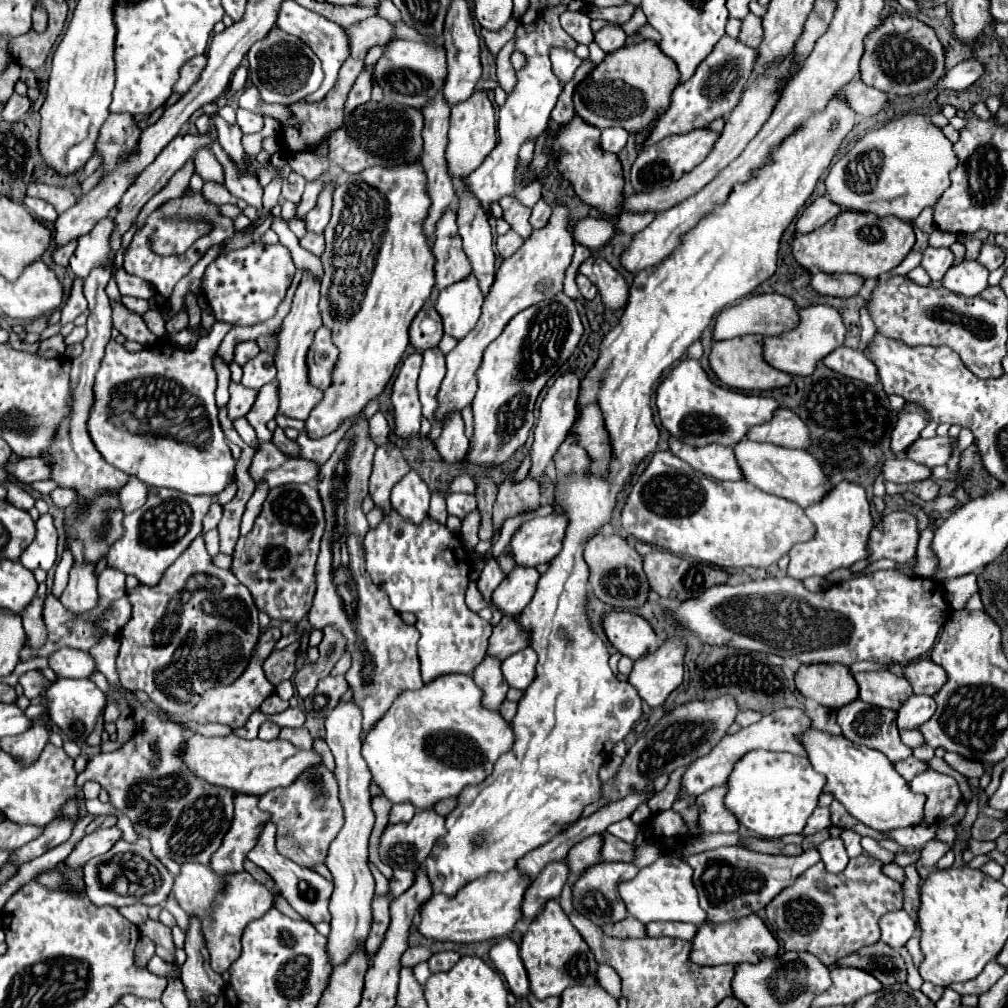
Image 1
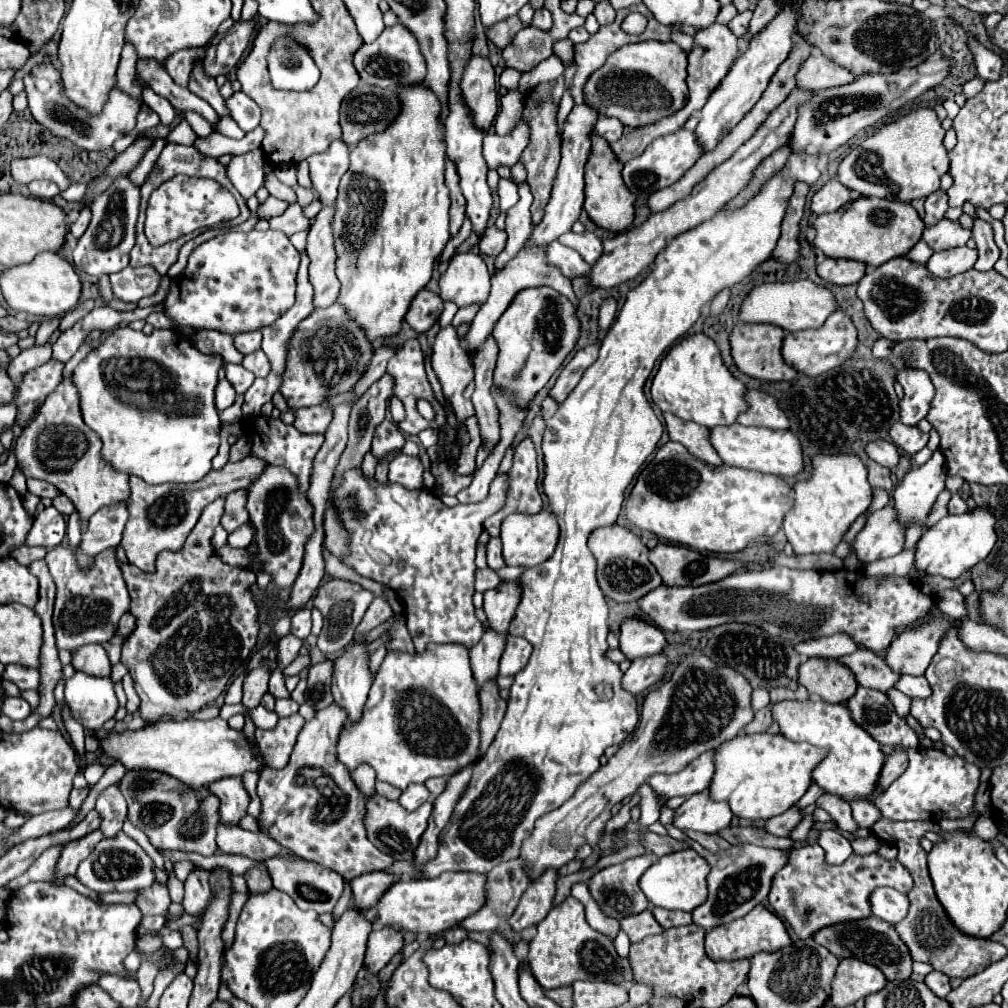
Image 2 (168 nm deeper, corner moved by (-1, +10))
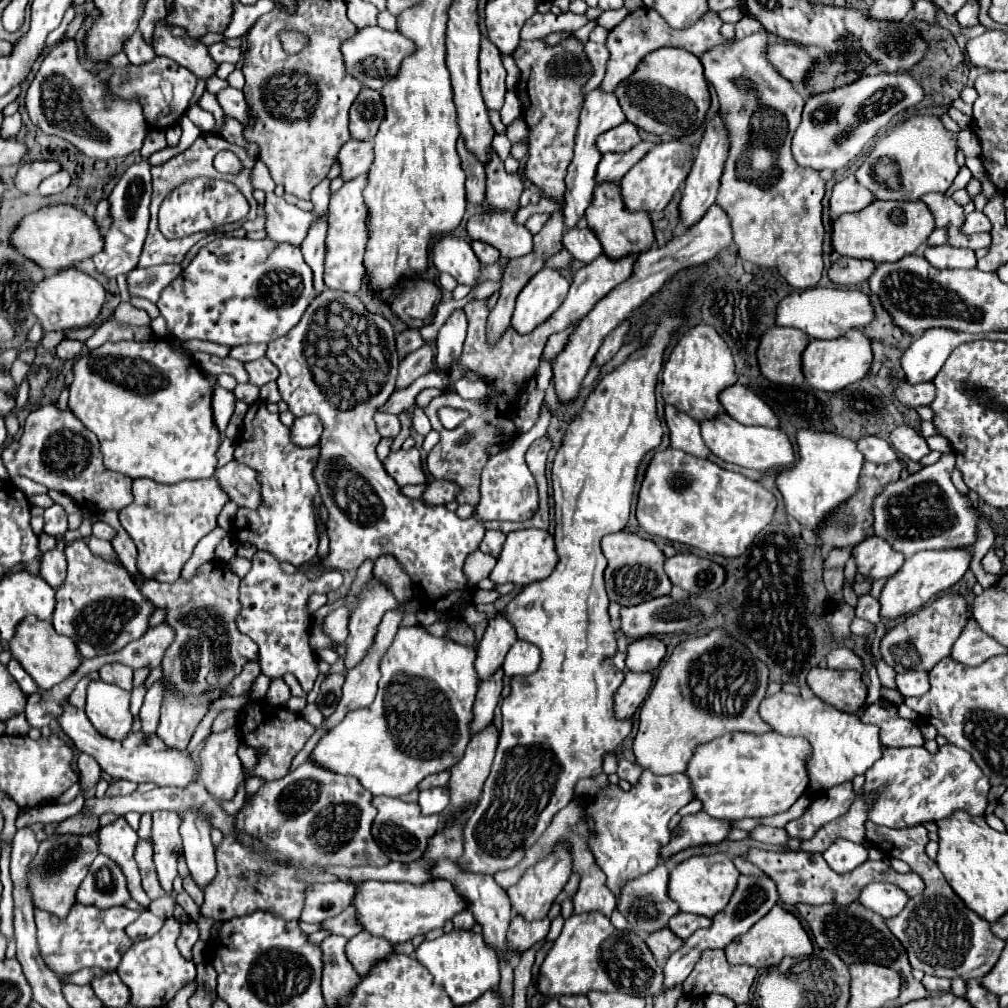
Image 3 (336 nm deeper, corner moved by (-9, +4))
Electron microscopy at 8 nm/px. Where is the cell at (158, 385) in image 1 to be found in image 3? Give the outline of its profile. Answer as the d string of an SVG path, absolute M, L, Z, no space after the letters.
M153 337L145 343L103 343L75 359L73 383L69 387L69 409L89 431L97 435L107 469L129 475L131 479L149 477L165 485L179 483L183 479L209 479L217 467L215 453L221 441L211 411L215 385L215 377L209 381L191 357L177 353L165 339Z

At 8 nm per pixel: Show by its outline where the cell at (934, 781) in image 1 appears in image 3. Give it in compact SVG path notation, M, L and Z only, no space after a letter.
M947 743L939 747L935 755L931 755L925 747L885 747L881 759L865 773L863 795L877 793L867 811L869 821L891 829L903 829L921 825L925 821L939 821L957 809L965 809L971 815L983 815L989 787L989 779L983 775L981 767L977 767L973 757L965 749Z

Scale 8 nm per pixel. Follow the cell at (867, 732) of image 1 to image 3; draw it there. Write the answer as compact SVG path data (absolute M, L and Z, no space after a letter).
M879 699L873 705L869 705L861 713L863 723L871 723L879 727L879 737L885 747L913 747L923 745L923 735L919 727L897 715L897 705Z

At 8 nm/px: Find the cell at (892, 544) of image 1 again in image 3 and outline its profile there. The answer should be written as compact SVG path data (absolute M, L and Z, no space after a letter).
M875 535L853 547L853 559L857 563L857 573L871 581L895 575L905 561L903 555L893 551L885 539Z

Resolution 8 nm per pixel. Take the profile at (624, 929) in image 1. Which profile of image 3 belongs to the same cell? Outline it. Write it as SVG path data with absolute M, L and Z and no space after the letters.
M665 927L665 929L661 929L661 931L651 933L651 935L645 939L645 943L647 943L649 949L653 951L657 963L665 963L665 959L669 959L669 955L671 955L673 951L677 951L677 947L681 947L683 939L679 939L677 935L673 935L671 929Z

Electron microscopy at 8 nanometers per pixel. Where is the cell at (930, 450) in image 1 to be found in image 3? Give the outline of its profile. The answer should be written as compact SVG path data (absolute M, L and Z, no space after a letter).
M901 425L901 427L893 429L889 439L891 439L891 445L895 447L895 451L903 453L905 457L909 457L913 461L919 461L921 457L925 457L931 451L927 447L925 439L915 429L911 429L907 425Z

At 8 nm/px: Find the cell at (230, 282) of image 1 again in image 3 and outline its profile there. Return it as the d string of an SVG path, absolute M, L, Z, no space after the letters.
M215 239L207 243L195 259L181 271L181 275L161 291L157 307L167 323L171 335L181 341L201 339L217 345L245 345L245 343L271 343L295 327L313 299L313 273L303 261L299 247L277 243L271 239Z

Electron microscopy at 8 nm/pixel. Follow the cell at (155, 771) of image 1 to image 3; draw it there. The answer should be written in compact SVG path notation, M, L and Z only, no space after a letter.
M153 813L153 847L155 871L161 887L171 893L177 875L177 857L181 855L181 817L177 813Z

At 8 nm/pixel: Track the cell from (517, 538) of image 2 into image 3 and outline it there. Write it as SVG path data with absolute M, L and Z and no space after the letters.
M541 529L513 531L513 533L507 535L507 539L501 547L501 555L497 557L497 565L489 573L489 579L495 585L513 583L517 587L523 587L523 585L545 579L549 575L549 571L553 571L555 563L557 563L557 553L555 553L553 535L549 531L541 531Z

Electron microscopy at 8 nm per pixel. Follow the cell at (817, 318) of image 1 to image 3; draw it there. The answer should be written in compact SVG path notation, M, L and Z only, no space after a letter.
M853 329L833 341L811 339L811 343L807 345L807 349L803 353L803 373L805 373L805 381L811 387L825 391L825 393L833 393L833 391L841 391L845 387L861 381L869 373L871 361L873 361L871 341L861 331Z

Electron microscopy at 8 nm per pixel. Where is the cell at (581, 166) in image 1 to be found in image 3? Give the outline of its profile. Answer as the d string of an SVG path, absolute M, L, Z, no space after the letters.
M599 185L593 193L593 201L585 211L585 219L589 229L601 239L601 247L603 253L609 255L611 259L623 259L625 255L635 255L635 253L643 253L647 251L655 237L653 237L653 225L651 219L645 211L637 211L637 213L627 213L621 201L621 193L619 187L615 185Z

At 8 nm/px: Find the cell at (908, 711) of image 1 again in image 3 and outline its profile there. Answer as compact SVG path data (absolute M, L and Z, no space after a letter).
M899 673L895 677L895 683L897 683L897 689L903 697L917 697L917 695L925 695L929 691L929 679L927 679L927 673Z

